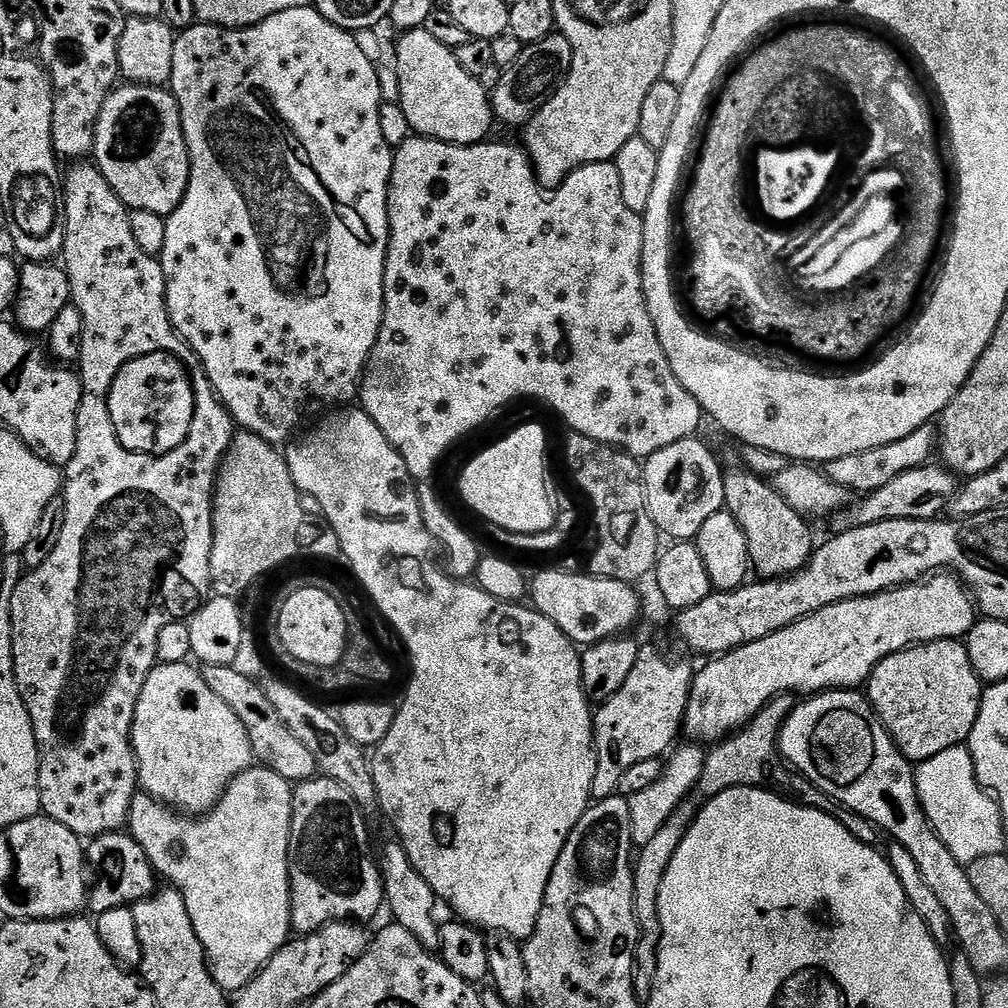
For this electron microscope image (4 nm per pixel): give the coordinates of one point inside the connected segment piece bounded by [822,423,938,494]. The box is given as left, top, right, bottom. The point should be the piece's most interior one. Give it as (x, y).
(861, 473)

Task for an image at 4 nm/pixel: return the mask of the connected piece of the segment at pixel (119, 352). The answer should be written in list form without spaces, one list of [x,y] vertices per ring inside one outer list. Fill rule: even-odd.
[[[76,162],[69,168],[72,169],[69,172],[67,169],[62,176],[64,190],[62,267],[64,273],[70,278],[71,304],[82,314],[84,323],[82,350],[78,361],[78,375],[84,387],[82,402],[78,410],[78,442],[74,450],[74,458],[70,458],[70,462],[62,472],[62,499],[66,506],[66,522],[62,526],[62,534],[58,538],[54,554],[50,554],[50,558],[46,558],[42,566],[25,571],[21,575],[10,602],[10,618],[12,619],[14,678],[18,686],[18,694],[22,694],[22,702],[30,714],[30,722],[34,726],[34,734],[40,751],[40,806],[43,815],[50,817],[54,822],[62,822],[62,826],[66,826],[66,830],[70,830],[75,836],[95,838],[107,832],[121,831],[127,825],[132,799],[138,794],[136,755],[132,749],[132,723],[138,694],[142,694],[142,686],[146,678],[157,665],[158,633],[162,631],[162,626],[170,626],[170,622],[187,621],[193,616],[201,604],[205,603],[212,587],[210,578],[212,497],[216,491],[216,474],[220,471],[220,461],[228,452],[234,435],[234,421],[228,413],[228,408],[213,390],[202,362],[196,357],[191,346],[176,333],[176,328],[168,317],[164,271],[157,257],[144,253],[134,242],[134,234],[130,234],[130,209],[120,201],[118,194],[114,194],[110,182],[106,182],[106,178],[100,173],[95,163]],[[155,352],[174,355],[184,364],[188,377],[192,381],[194,396],[193,421],[190,422],[190,430],[186,434],[185,441],[164,455],[148,455],[124,449],[122,442],[116,437],[114,422],[111,421],[108,409],[111,384],[122,366],[132,359],[142,358],[144,355]]]

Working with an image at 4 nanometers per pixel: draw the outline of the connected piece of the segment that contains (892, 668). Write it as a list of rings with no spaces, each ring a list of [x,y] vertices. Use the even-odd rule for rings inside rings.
[[[932,640],[928,644],[918,644],[910,648],[903,648],[901,652],[892,652],[880,664],[877,664],[871,678],[866,682],[866,695],[872,708],[876,711],[884,729],[892,736],[892,740],[898,746],[898,750],[909,762],[923,762],[942,754],[942,750],[961,747],[967,741],[968,735],[974,730],[974,722],[980,713],[980,697],[982,695],[982,681],[970,662],[970,654],[967,647],[960,640]]]

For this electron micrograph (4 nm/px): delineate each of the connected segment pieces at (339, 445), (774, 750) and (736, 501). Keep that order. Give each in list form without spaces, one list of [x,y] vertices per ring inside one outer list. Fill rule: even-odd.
[[[340,410],[317,432],[312,432],[301,444],[287,445],[286,455],[290,478],[306,496],[318,498],[318,506],[324,511],[323,519],[327,527],[338,534],[338,542],[343,559],[348,559],[354,575],[360,579],[362,587],[368,591],[376,608],[392,623],[392,628],[404,639],[408,652],[412,655],[412,681],[408,684],[408,697],[396,708],[396,717],[382,742],[376,745],[371,757],[372,777],[378,794],[378,808],[388,815],[390,823],[396,827],[398,842],[406,850],[414,870],[430,882],[430,890],[441,901],[444,900],[457,912],[465,924],[483,930],[488,934],[503,934],[514,940],[527,942],[538,926],[540,911],[544,905],[546,886],[550,874],[584,811],[593,803],[592,787],[596,773],[596,729],[594,708],[584,692],[582,682],[581,649],[550,618],[523,603],[507,604],[490,594],[486,594],[475,583],[453,580],[443,567],[431,564],[420,557],[420,551],[430,544],[428,528],[424,525],[424,515],[420,513],[420,494],[417,481],[408,472],[406,462],[390,446],[386,434],[362,410]]]
[[[795,695],[776,696],[743,728],[719,741],[713,747],[716,749],[705,755],[698,792],[701,792],[704,798],[711,798],[731,788],[763,788],[782,783],[785,765],[782,763],[779,749],[780,731],[784,729],[784,724],[791,712],[795,710],[797,703]]]
[[[743,466],[724,468],[724,508],[742,526],[746,534],[748,558],[760,578],[783,578],[801,572],[814,551],[809,521],[798,515],[763,476],[755,476]]]

